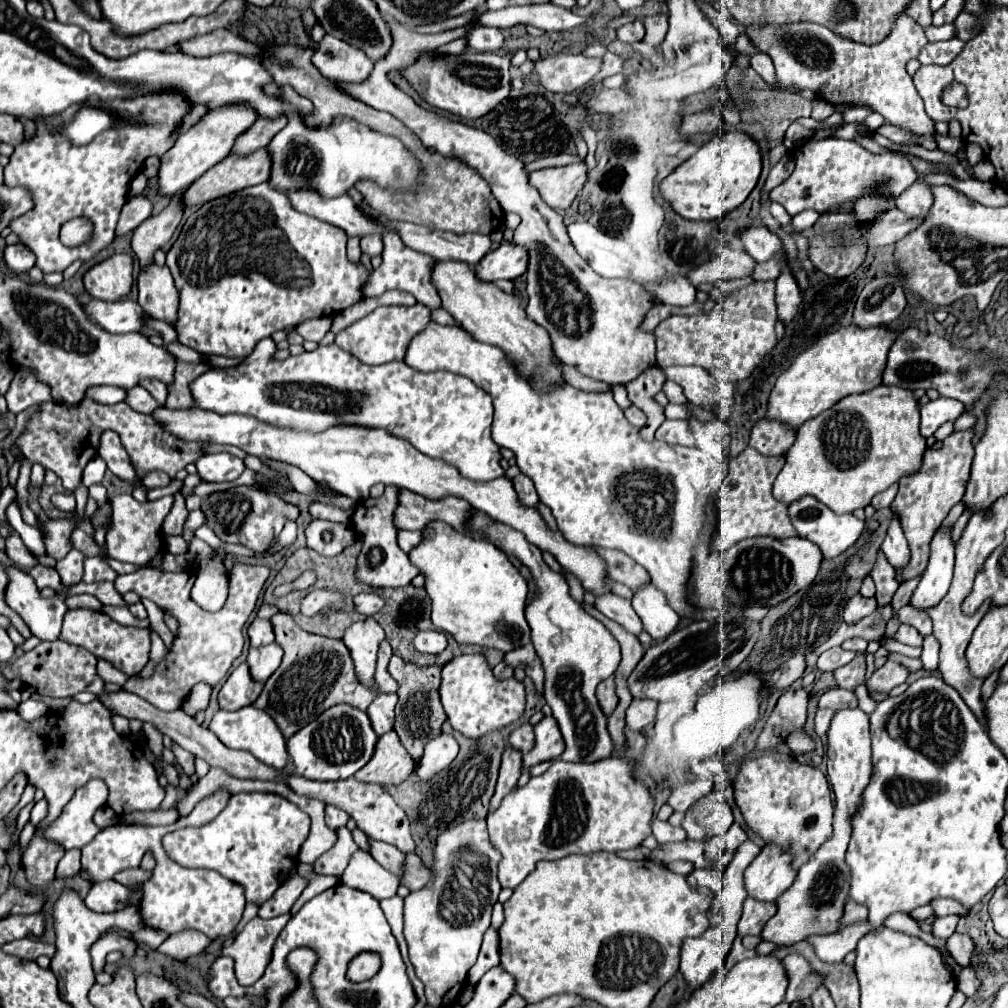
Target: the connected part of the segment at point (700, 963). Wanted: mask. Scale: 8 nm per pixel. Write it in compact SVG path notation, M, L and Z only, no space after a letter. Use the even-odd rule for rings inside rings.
M747 840L745 844L741 844L741 848L737 850L737 854L733 856L731 864L721 870L721 868L709 868L709 870L693 870L687 876L687 882L691 884L691 888L709 888L713 892L713 902L709 908L709 928L697 936L697 938L687 938L683 940L681 946L681 974L687 982L687 992L703 986L705 982L711 980L711 976L717 970L725 968L725 958L733 946L733 940L737 936L737 922L741 918L743 900L747 898L747 890L743 884L743 872L745 868L753 862L753 858L761 852L761 848L757 844L753 844L751 840Z

